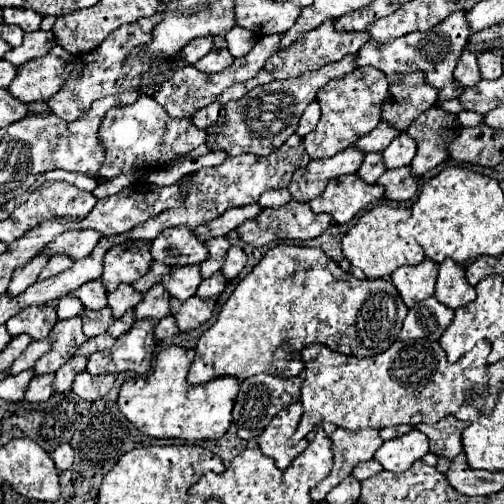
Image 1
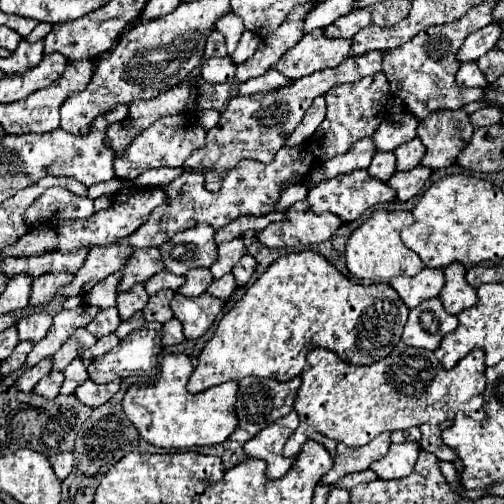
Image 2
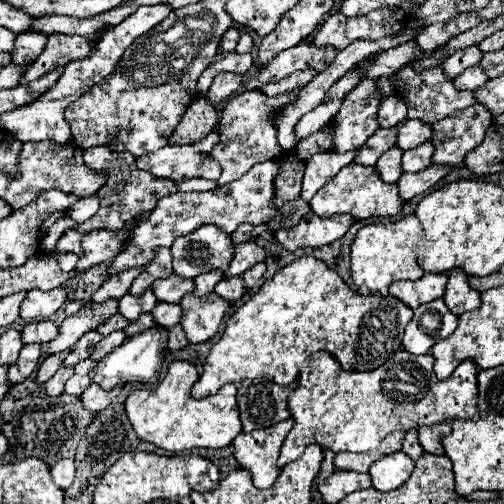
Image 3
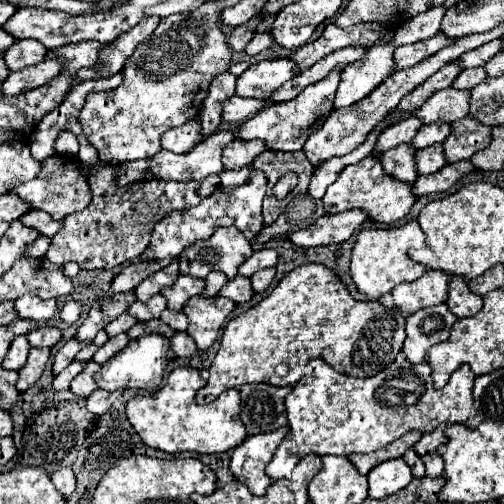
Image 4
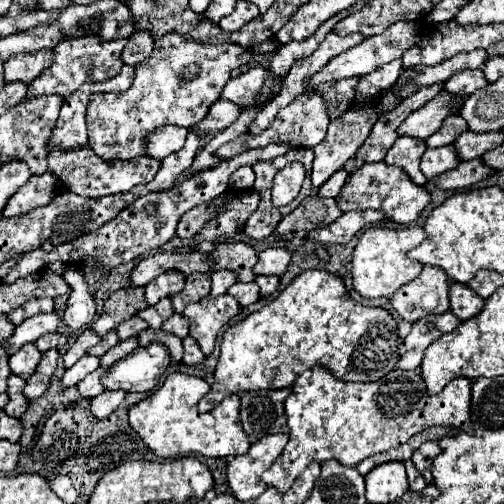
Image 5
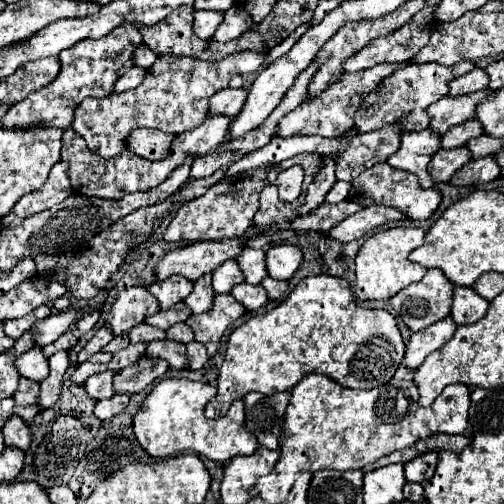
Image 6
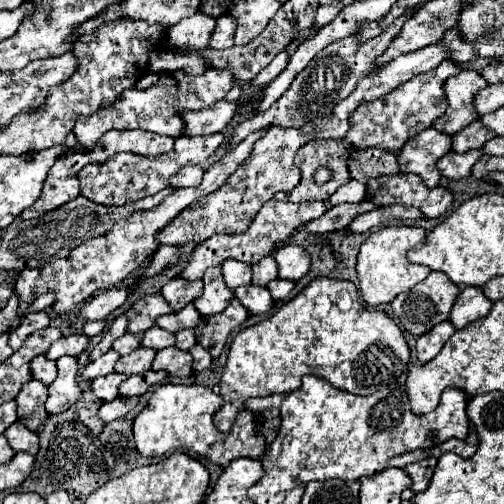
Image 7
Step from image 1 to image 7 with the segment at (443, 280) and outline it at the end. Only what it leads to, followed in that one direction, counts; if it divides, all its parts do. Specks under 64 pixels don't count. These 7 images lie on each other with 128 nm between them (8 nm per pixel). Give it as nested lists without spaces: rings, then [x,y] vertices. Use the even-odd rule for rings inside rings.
[[[464,288],[454,302],[450,322],[454,324],[454,328],[460,330],[478,318],[484,318],[490,308],[492,302],[484,296],[482,288]]]

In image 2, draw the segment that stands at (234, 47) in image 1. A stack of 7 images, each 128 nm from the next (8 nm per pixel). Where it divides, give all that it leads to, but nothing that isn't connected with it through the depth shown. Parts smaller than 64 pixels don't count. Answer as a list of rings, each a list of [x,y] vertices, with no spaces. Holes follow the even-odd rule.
[[[244,30],[242,32],[242,38],[240,38],[240,42],[238,42],[238,46],[236,46],[234,54],[232,54],[234,64],[240,64],[246,58],[250,58],[254,54],[256,46],[258,46],[258,36],[254,32],[250,32],[250,30]]]

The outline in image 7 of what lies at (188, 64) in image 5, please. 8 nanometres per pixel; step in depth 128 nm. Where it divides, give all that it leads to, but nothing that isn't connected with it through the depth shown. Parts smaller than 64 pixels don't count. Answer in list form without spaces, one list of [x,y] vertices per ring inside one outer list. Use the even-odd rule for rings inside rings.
[[[208,68],[206,72],[192,76],[184,70],[176,72],[160,72],[160,78],[150,88],[138,90],[130,88],[124,90],[108,108],[100,108],[100,112],[94,112],[92,116],[78,116],[74,134],[80,144],[84,144],[88,150],[96,146],[100,136],[104,136],[110,130],[134,130],[142,128],[148,132],[156,132],[162,136],[180,136],[180,128],[184,128],[184,120],[180,120],[180,112],[198,112],[206,106],[210,106],[216,100],[222,100],[226,92],[232,88],[232,72],[228,68]]]

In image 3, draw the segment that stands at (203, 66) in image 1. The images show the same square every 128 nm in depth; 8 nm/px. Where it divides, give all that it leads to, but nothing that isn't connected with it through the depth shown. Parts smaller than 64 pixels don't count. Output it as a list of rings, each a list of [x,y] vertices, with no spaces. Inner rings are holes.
[[[220,72],[216,74],[216,78],[212,80],[212,86],[206,94],[206,100],[214,106],[218,106],[220,102],[228,100],[242,84],[242,74],[232,74],[232,72]]]

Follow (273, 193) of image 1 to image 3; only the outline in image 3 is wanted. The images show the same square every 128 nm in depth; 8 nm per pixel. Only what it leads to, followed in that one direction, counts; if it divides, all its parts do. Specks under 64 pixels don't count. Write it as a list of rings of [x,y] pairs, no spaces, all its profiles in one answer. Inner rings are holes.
[[[357,150],[346,152],[346,154],[338,154],[338,152],[322,152],[322,154],[314,154],[312,158],[308,158],[308,168],[304,174],[304,184],[302,184],[302,200],[310,200],[320,188],[322,184],[330,178],[336,176],[344,166],[348,166],[358,153]]]

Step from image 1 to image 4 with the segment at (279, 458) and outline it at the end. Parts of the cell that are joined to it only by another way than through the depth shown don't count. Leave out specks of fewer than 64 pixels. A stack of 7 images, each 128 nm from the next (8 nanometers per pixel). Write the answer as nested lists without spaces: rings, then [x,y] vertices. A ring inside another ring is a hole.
[[[288,426],[278,428],[276,432],[266,434],[254,434],[244,440],[244,444],[236,446],[230,460],[232,474],[248,486],[248,490],[254,496],[260,496],[266,492],[266,488],[272,484],[272,478],[266,474],[266,466],[274,456],[274,450],[286,436]]]

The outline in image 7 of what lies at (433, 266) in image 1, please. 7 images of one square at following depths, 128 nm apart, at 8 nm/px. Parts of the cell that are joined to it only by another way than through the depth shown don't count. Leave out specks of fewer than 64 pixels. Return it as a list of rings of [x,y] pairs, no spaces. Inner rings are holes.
[[[430,272],[430,276],[426,280],[422,280],[416,286],[412,286],[408,292],[396,296],[396,300],[390,302],[390,306],[394,310],[394,316],[402,322],[402,326],[412,336],[422,336],[430,328],[434,328],[436,324],[440,324],[440,322],[450,318],[450,310],[452,310],[452,304],[456,300],[458,292],[460,292],[460,288],[456,284],[452,284],[448,280],[448,276],[444,276],[442,272]]]

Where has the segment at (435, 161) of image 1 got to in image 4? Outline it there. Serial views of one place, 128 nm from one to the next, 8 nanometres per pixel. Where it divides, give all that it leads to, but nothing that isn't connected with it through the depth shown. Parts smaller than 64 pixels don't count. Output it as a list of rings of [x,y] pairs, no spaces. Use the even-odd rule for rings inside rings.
[[[466,116],[452,124],[450,136],[444,140],[444,156],[448,162],[468,160],[474,152],[486,148],[490,142],[490,128],[480,124],[476,118]]]

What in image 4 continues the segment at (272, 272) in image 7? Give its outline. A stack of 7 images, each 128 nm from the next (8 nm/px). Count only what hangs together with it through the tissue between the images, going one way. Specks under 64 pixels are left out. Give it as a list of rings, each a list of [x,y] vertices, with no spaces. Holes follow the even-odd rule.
[[[216,228],[208,240],[198,240],[178,256],[180,272],[192,278],[204,278],[212,270],[224,272],[228,278],[236,276],[238,266],[252,256],[250,242],[236,228]]]

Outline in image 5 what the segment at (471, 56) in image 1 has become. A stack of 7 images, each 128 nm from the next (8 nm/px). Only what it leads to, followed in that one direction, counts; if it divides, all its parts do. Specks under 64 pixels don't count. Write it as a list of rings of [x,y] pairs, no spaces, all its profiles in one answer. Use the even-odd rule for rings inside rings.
[[[460,70],[454,76],[450,76],[444,84],[446,92],[450,94],[472,94],[476,88],[484,88],[488,82],[484,78],[482,70]]]

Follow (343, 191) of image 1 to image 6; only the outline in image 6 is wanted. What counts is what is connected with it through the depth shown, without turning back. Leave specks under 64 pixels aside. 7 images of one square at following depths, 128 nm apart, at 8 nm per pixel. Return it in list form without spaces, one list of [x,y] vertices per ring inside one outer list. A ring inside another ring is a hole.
[[[386,162],[374,164],[372,168],[364,170],[356,180],[352,180],[352,188],[350,188],[348,198],[360,206],[372,206],[372,204],[392,206],[392,208],[404,212],[410,220],[430,218],[442,200],[440,192],[436,192],[434,188],[428,188],[428,190],[420,188],[416,176],[412,176],[410,172],[404,172],[404,170],[396,170],[396,168],[388,166]]]

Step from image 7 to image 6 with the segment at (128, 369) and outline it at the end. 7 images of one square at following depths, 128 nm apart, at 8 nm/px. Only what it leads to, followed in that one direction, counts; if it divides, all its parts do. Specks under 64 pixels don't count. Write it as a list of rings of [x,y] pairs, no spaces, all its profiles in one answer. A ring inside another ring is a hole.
[[[130,344],[128,348],[124,348],[124,350],[120,350],[120,352],[116,352],[116,354],[112,356],[108,368],[110,368],[112,372],[118,372],[118,370],[122,370],[122,368],[134,364],[140,356],[144,356],[144,350],[146,350],[146,344]]]

